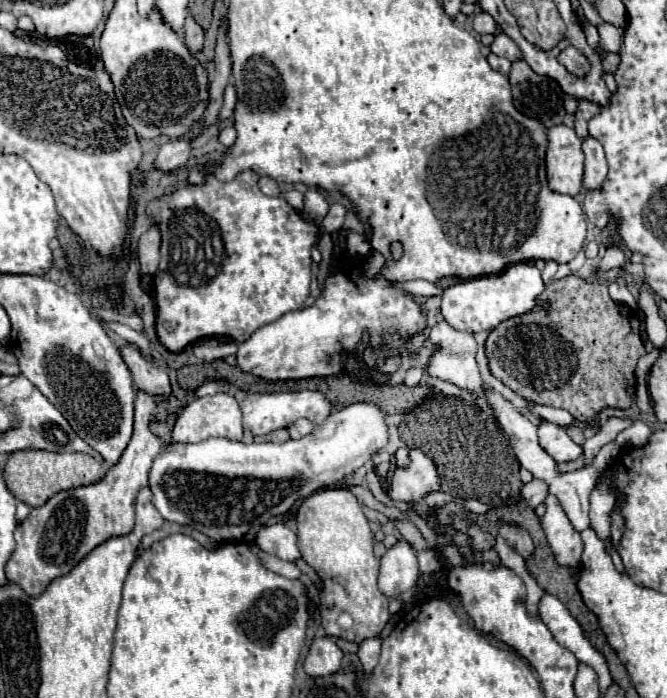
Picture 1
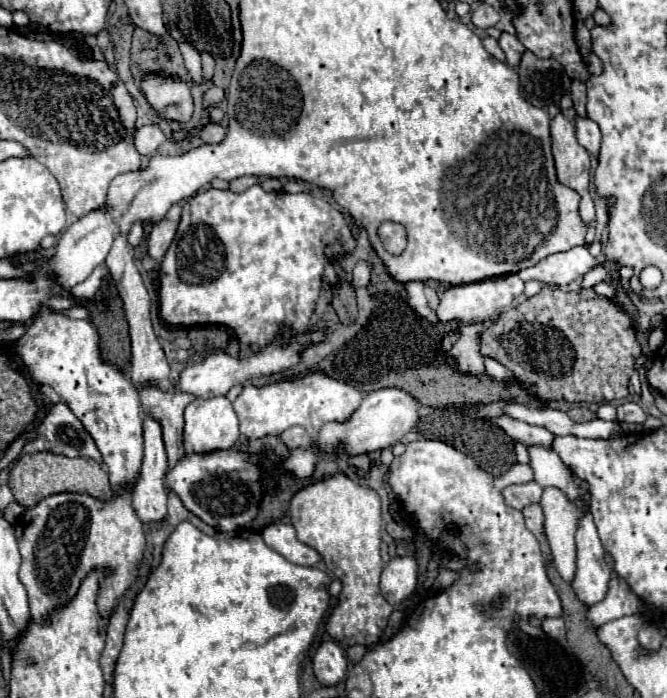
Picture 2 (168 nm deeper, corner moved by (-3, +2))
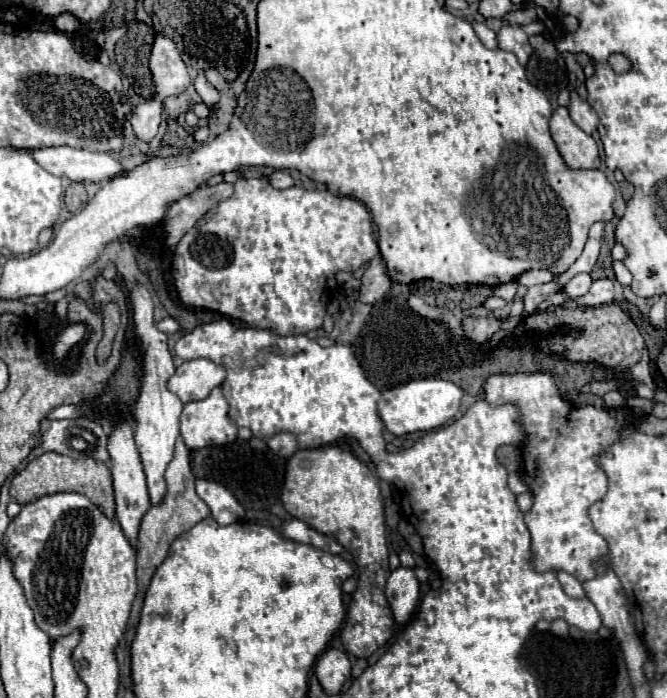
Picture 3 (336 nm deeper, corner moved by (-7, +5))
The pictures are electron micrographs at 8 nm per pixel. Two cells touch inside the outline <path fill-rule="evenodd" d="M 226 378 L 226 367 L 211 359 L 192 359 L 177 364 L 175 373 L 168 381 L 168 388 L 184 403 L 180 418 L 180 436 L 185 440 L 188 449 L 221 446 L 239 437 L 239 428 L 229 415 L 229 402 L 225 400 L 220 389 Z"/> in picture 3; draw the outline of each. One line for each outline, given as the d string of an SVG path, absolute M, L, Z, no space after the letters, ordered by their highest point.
M192 359L177 364L168 388L187 404L207 398L213 389L223 386L226 378L226 367L211 359Z
M220 387L199 401L184 404L180 418L180 436L187 448L197 450L221 446L239 437L239 428L229 415L229 402Z

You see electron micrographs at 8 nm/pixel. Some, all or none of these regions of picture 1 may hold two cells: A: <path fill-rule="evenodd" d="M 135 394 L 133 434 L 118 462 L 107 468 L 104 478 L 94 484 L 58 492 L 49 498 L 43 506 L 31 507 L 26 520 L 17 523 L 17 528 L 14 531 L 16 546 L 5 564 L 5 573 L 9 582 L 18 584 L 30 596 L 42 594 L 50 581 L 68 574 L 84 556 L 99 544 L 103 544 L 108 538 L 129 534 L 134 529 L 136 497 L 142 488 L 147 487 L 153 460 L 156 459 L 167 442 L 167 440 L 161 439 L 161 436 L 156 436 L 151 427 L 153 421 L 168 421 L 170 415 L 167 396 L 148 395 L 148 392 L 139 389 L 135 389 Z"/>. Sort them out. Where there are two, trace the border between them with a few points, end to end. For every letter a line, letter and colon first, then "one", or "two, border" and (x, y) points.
A: one

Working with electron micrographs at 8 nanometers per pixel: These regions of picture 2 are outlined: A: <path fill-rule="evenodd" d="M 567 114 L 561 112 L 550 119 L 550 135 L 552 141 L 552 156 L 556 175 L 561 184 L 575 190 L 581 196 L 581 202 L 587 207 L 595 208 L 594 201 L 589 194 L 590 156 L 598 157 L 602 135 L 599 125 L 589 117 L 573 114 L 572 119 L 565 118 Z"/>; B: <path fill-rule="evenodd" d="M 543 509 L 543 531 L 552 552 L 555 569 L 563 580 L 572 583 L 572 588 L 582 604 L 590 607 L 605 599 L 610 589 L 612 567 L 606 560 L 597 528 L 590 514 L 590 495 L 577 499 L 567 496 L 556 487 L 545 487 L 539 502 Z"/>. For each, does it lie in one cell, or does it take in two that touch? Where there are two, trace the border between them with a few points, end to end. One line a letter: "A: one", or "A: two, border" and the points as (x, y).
A: two, border (572, 119), (575, 137), (590, 155)
B: two, border (588, 509), (583, 514), (575, 530), (575, 573), (572, 582)

